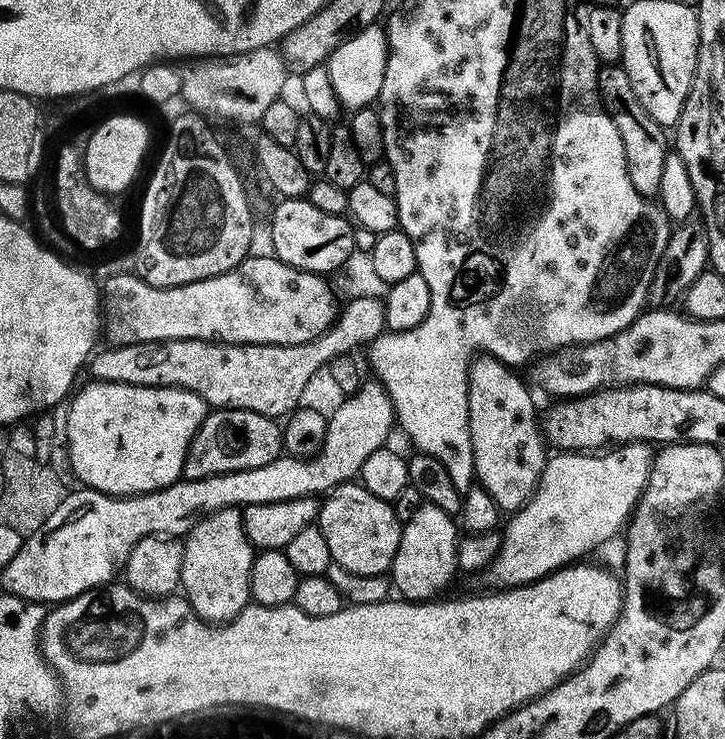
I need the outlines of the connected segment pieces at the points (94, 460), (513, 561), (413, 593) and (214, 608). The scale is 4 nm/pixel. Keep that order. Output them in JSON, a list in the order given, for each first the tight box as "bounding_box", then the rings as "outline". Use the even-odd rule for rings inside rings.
[{"bounding_box":[62,386,205,496],"outline":[[[128,386],[117,391],[120,392],[117,396],[87,396],[84,392],[78,392],[75,393],[76,401],[68,408],[68,421],[65,424],[63,421],[62,436],[68,439],[68,460],[72,463],[72,472],[83,487],[93,488],[108,496],[139,496],[142,492],[162,490],[183,477],[186,450],[205,417],[203,411],[196,409],[195,399],[180,400],[181,393],[175,388],[160,391]],[[140,399],[144,399],[148,407],[145,420],[136,420],[144,408]]]},{"bounding_box":[487,442,653,589],"outline":[[[644,442],[622,444],[603,454],[587,452],[566,452],[549,455],[544,461],[540,475],[540,485],[527,504],[511,517],[508,529],[503,529],[500,553],[493,558],[487,569],[489,585],[497,589],[518,588],[549,576],[560,568],[567,568],[579,561],[591,548],[604,544],[616,531],[627,525],[630,517],[637,511],[640,497],[648,486],[648,476],[652,472],[653,449]]]},{"bounding_box":[390,503,460,602],"outline":[[[421,503],[411,518],[403,523],[398,552],[390,569],[390,580],[403,599],[423,602],[439,597],[457,575],[460,531],[453,515],[431,503]]]},{"bounding_box":[180,508,254,624],"outline":[[[223,508],[202,516],[183,537],[184,557],[180,583],[188,604],[199,614],[202,620],[210,624],[222,624],[235,618],[250,603],[250,570],[254,559],[254,549],[244,529],[244,513],[239,508]]]}]

